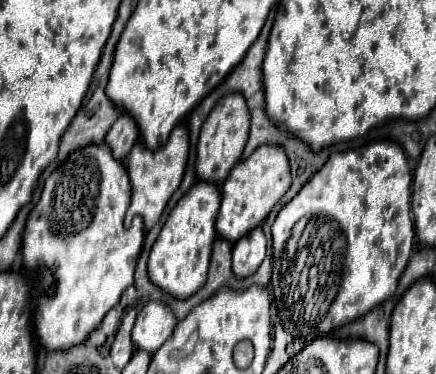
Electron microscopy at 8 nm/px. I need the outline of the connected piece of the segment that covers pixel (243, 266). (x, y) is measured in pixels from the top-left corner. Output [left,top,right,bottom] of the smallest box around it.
[232,227,266,277]

